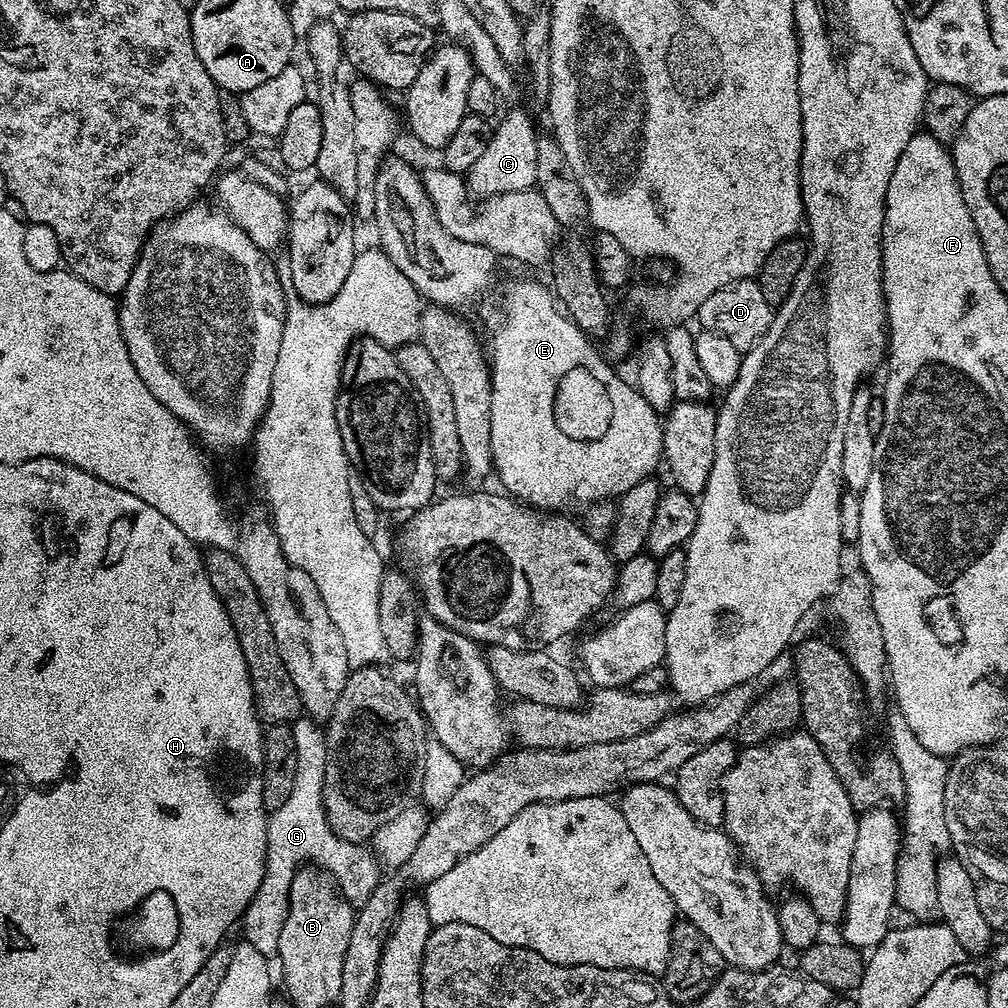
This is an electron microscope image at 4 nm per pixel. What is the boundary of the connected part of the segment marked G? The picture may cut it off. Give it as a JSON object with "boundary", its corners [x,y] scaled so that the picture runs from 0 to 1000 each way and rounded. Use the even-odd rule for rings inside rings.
{"boundary":[[[297,721],[291,723],[295,770],[292,771],[291,783],[284,796],[266,811],[264,863],[260,878],[256,879],[240,910],[243,936],[267,950],[273,949],[276,942],[281,916],[287,906],[287,885],[291,871],[303,857],[313,857],[318,864],[324,865],[337,889],[353,903],[363,897],[379,872],[379,861],[370,842],[362,836],[336,832],[326,819],[321,802],[324,729],[320,723],[313,726],[310,722]]]}

